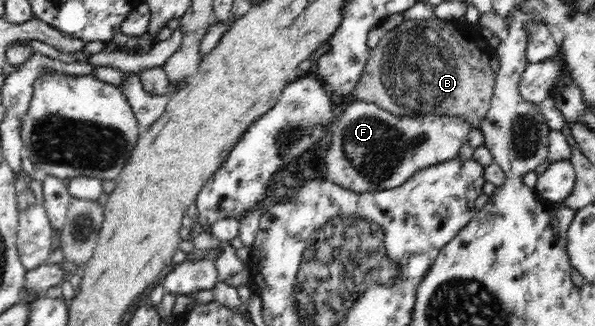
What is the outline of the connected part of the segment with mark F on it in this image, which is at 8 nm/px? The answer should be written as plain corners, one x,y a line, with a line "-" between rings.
355,100
346,105
343,116
331,124
333,139
325,154
328,179
355,193
375,193
398,188
422,168
459,157
459,150
468,143
468,134
472,129
473,127
459,116
427,114
397,117
378,105

